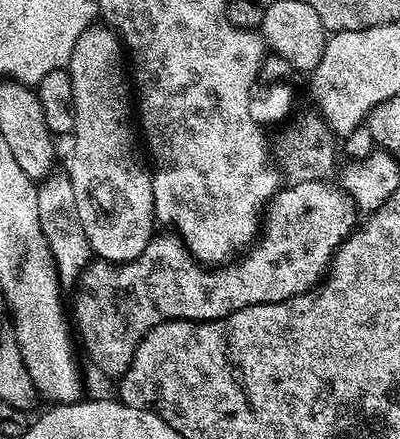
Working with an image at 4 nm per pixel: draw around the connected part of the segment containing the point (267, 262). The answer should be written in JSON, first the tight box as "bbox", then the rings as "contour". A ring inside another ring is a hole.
{"bbox":[78,180,360,379],"contour":[[[329,180],[325,181],[296,181],[292,187],[281,188],[274,194],[269,205],[264,210],[264,220],[260,225],[260,236],[249,249],[245,250],[237,259],[221,267],[203,267],[195,261],[194,256],[186,249],[186,244],[180,240],[173,232],[166,231],[161,235],[151,237],[148,247],[136,259],[126,261],[123,265],[115,265],[113,261],[103,261],[101,259],[91,260],[90,264],[82,271],[80,286],[82,290],[78,293],[78,325],[82,328],[82,339],[86,343],[86,353],[90,356],[90,361],[102,373],[107,373],[113,379],[121,378],[123,373],[128,371],[132,359],[136,355],[136,347],[148,335],[150,329],[155,329],[162,321],[215,321],[221,317],[226,317],[230,313],[240,311],[244,307],[253,305],[267,305],[268,303],[280,303],[284,299],[292,299],[296,295],[304,295],[310,289],[313,289],[323,277],[326,276],[330,268],[330,260],[336,255],[339,247],[347,241],[350,234],[359,224],[360,210],[354,204],[353,199],[347,195],[337,184],[330,185]]]}

